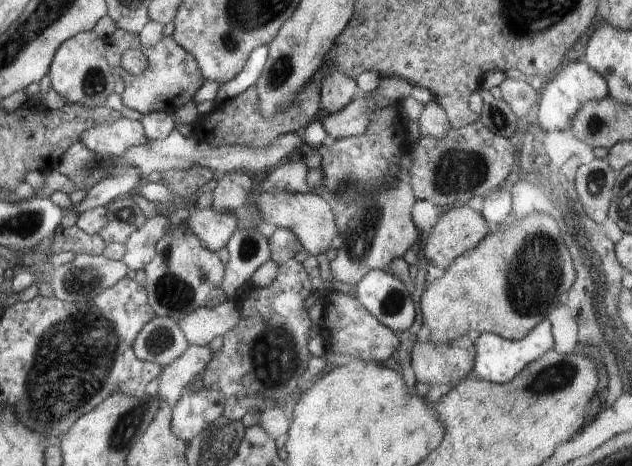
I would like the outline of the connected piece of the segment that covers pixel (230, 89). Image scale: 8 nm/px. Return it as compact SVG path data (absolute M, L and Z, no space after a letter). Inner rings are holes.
M270 44L256 47L244 69L231 82L223 84L218 97L214 100L215 105L218 106L234 97L240 96L249 87L255 85L264 71L265 65L268 63L269 54Z

